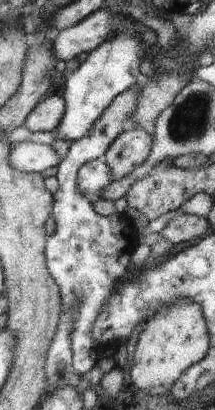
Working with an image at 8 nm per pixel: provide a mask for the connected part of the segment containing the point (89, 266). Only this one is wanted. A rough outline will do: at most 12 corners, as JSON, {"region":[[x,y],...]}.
{"region":[[117,95],[57,164],[48,271],[70,315],[72,365],[98,361],[94,321],[132,269],[138,230],[77,184],[133,122]]}

